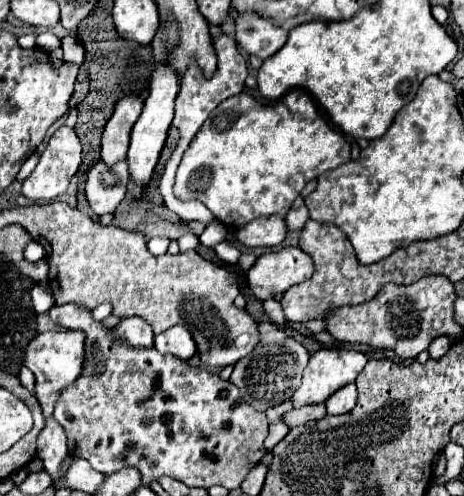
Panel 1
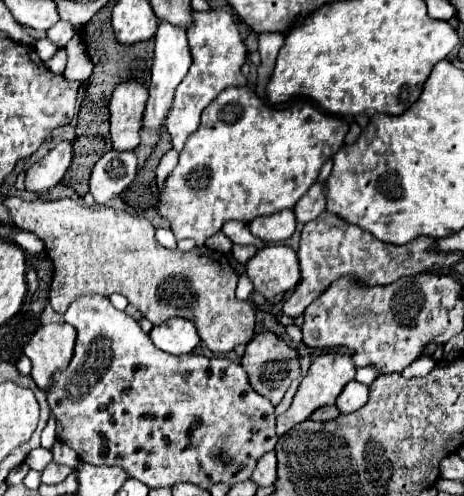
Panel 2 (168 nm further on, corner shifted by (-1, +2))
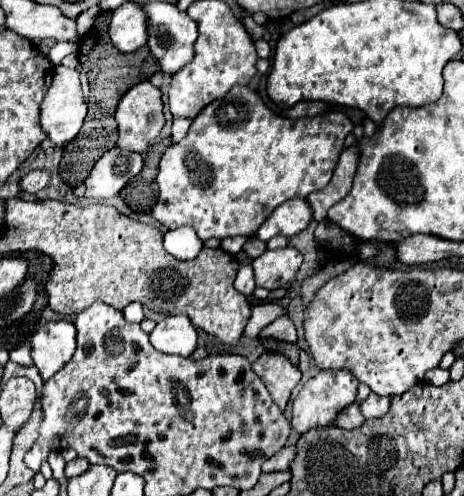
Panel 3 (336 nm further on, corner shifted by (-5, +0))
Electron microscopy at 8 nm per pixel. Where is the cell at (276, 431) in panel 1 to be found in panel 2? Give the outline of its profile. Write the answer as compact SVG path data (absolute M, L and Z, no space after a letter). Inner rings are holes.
M329 352L329 354L321 354L317 356L311 366L309 366L309 372L307 376L301 380L301 386L289 406L289 410L283 414L283 416L277 416L277 434L283 436L287 430L291 430L295 424L303 422L309 418L309 414L315 410L315 408L321 408L321 406L327 406L327 404L333 404L335 398L341 394L341 390L345 388L347 382L351 382L355 378L355 362L353 362L353 356L349 354L339 354L339 352Z

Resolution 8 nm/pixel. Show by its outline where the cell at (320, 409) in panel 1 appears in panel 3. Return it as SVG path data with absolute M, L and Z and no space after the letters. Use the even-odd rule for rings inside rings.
M353 402L347 410L343 410L343 414L339 414L339 422L335 422L335 426L351 430L351 428L359 428L363 422L365 422L365 418L359 410L359 404Z

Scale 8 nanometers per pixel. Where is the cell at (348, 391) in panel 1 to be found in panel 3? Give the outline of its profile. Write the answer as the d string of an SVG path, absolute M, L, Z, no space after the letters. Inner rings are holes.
M371 392L369 398L365 402L361 402L359 406L361 406L365 418L383 418L389 412L391 398L385 398L385 396L379 396L379 394Z

